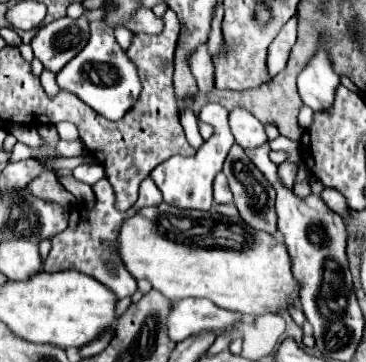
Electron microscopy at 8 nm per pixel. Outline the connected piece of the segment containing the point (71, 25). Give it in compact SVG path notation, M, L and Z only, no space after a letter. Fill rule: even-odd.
M65 16L51 24L41 26L39 32L35 34L35 38L31 40L31 48L35 52L35 58L41 60L41 64L45 66L45 70L59 72L71 58L75 58L75 54L79 54L79 50L83 50L87 40L89 40L89 22L83 16L77 20Z

